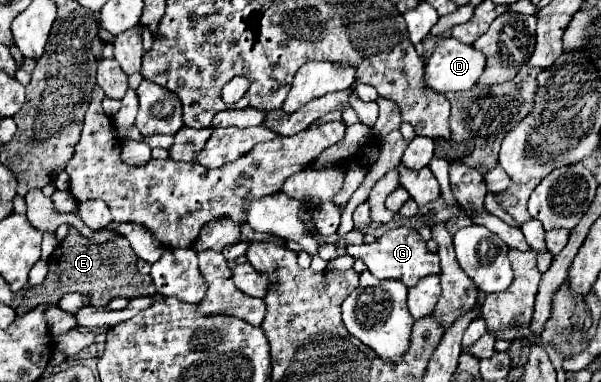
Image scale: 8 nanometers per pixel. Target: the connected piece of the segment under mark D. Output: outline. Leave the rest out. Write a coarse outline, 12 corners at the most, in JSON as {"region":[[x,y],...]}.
{"region":[[456,38],[436,40],[426,86],[440,94],[470,90],[486,56]]}

